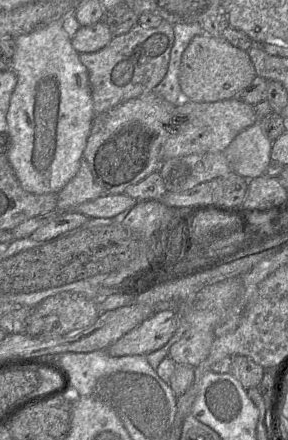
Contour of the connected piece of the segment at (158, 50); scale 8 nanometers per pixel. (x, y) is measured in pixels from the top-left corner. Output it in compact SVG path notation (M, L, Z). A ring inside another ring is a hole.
M163 20L155 28L139 23L129 32L114 36L103 49L80 53L79 59L88 70L95 113L106 112L125 101L153 92L167 73L173 44L174 26Z

